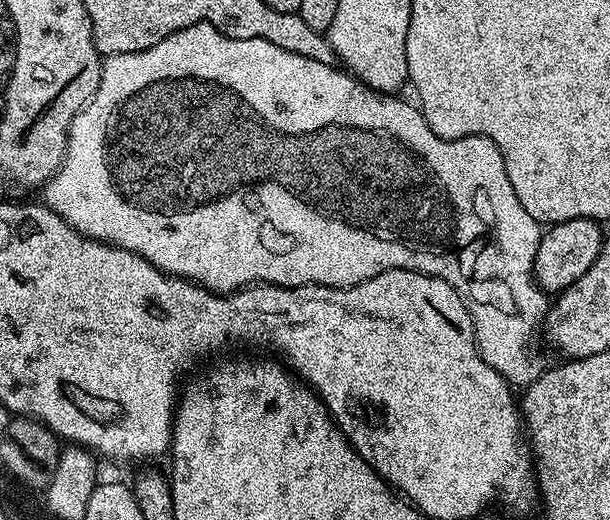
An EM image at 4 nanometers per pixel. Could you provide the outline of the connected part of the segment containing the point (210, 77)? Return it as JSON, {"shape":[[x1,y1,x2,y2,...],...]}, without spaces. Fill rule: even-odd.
{"shape":[[202,21,193,27,182,29,165,39,161,39,161,43,157,43,145,51,113,55,104,60,103,70,101,71,101,83,97,87,95,94,91,96,90,101,87,102,87,105,73,119,73,123,67,132,67,153,63,157,59,172,53,174,51,180,43,186,41,190,42,200,53,212,61,215,61,219,68,221,81,235,91,237,94,241,104,241,107,245,115,245,118,249,133,251,137,255,141,255,149,263,153,263,153,267,157,267,162,273,168,273,170,277,181,277,184,281,194,281,197,285,204,285,212,293,226,295,235,292,237,289,246,289,248,285,256,283,280,285,286,289,297,287,298,285,324,285,334,289,348,289,354,285,365,283,369,279,373,279,390,269,412,269,430,277,445,279,445,283,449,283,463,296,467,310,471,312,471,318,475,324,475,341,479,344,479,351,483,354,483,361,489,363,489,367,493,367,496,371,502,373,504,379,512,386,518,387,520,385,520,387,526,387,531,385,545,372,543,357,539,354,538,347,535,346,535,332,538,329,540,332,544,328,549,312,549,297,548,294,540,289,539,284,535,282,535,274,533,272,535,260,537,259,537,247,541,243,544,230,541,228,539,221,533,219,533,215,529,215,529,211,525,211,525,207,521,207,521,199,517,199,517,191,513,191,513,183,509,183,509,175,505,171,505,163,503,162,501,151,488,137,462,137,456,141,441,139,441,135,437,135,433,131,433,127,429,127,429,123,423,118,422,112,412,102,411,106,409,102,402,101,401,98,402,96,399,95,379,93,375,89,371,89,368,85,355,80,350,73,336,67,334,64,326,65,325,63,317,63,317,59,305,59,305,55,290,53,281,47,277,47,277,43,269,43,260,37,257,39,233,39,232,37,226,37,217,27,213,27,208,21]]}

